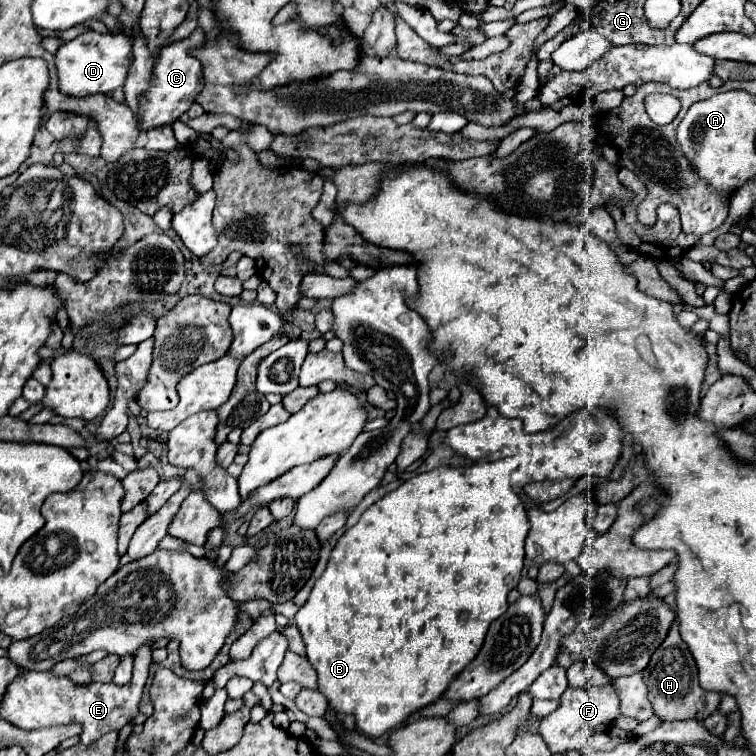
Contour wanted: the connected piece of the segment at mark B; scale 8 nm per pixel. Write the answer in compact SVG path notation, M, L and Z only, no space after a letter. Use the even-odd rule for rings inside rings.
M503 458L495 462L479 462L465 468L449 468L441 466L431 472L423 472L419 476L413 476L411 480L403 482L397 490L383 496L379 502L375 502L371 508L367 508L361 516L361 520L349 528L339 542L335 544L329 564L321 578L315 582L309 600L301 610L295 614L295 624L301 630L307 658L317 670L317 684L319 692L325 694L329 700L329 708L335 708L341 716L355 716L355 726L359 732L363 732L369 738L381 738L389 734L391 730L407 724L407 720L421 708L433 704L439 700L445 690L449 688L451 680L477 656L479 648L483 646L485 634L493 620L497 620L503 612L507 612L507 596L509 592L519 584L521 570L525 566L525 552L523 552L523 540L529 532L529 520L523 508L521 498L515 494L511 486L511 472L517 468L515 458Z

